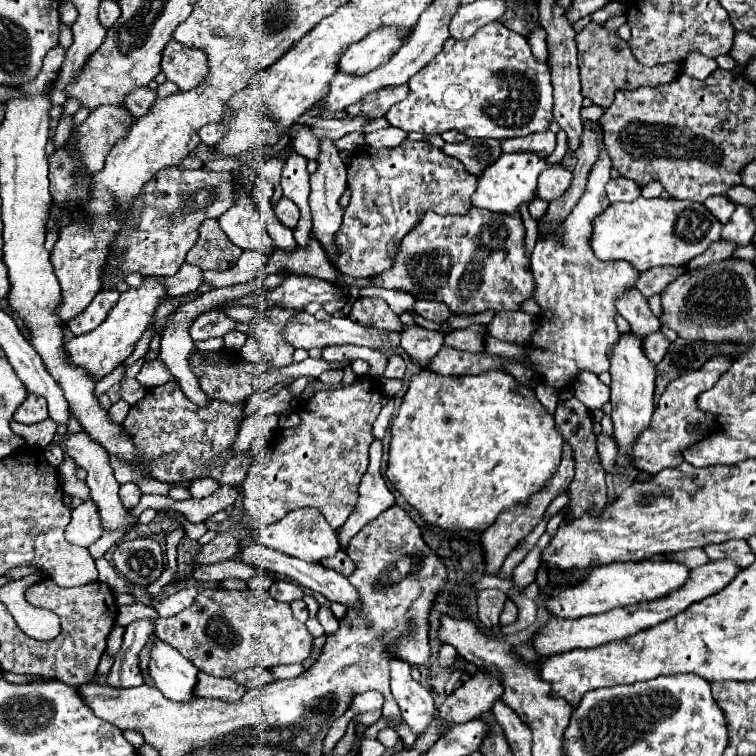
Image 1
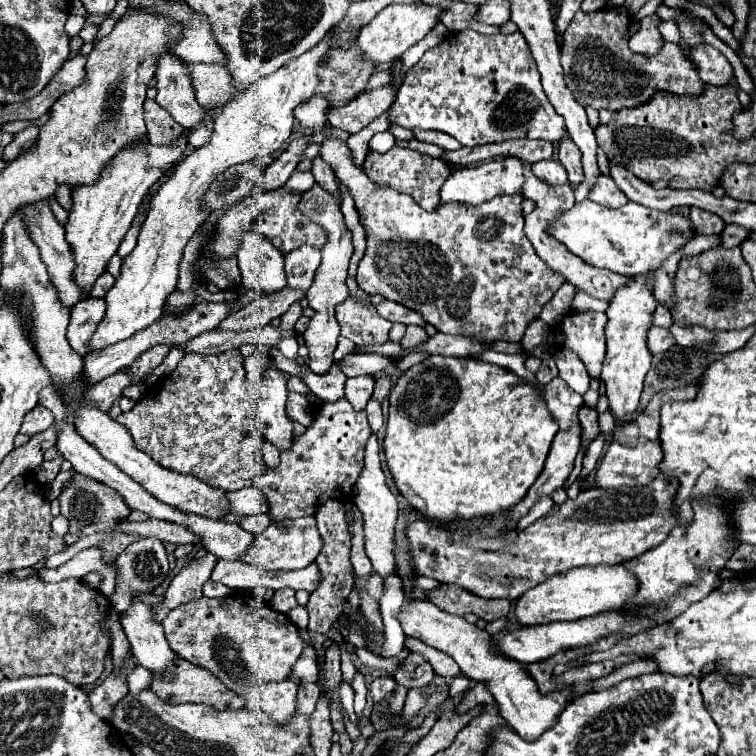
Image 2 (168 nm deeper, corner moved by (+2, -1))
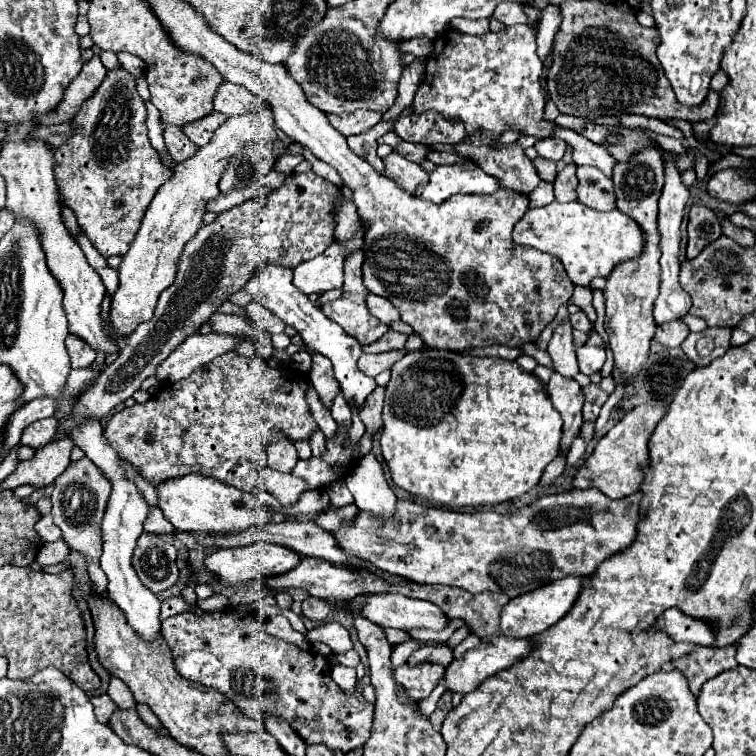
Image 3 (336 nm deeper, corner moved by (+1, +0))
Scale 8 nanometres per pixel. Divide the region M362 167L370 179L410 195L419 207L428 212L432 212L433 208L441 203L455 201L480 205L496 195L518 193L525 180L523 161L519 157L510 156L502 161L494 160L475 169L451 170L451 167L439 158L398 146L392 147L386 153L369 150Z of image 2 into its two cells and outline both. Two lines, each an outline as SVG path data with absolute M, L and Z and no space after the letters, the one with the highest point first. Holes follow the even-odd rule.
M398 146L392 147L386 153L369 150L362 167L370 179L380 184L386 184L395 191L410 195L410 198L414 199L419 207L428 212L432 212L433 208L440 206L439 191L451 173L451 167L439 158Z
M510 156L505 160L494 160L478 166L475 169L451 170L446 181L439 191L441 203L455 201L457 203L467 203L469 205L480 205L490 201L496 195L518 193L524 184L523 161L519 157Z

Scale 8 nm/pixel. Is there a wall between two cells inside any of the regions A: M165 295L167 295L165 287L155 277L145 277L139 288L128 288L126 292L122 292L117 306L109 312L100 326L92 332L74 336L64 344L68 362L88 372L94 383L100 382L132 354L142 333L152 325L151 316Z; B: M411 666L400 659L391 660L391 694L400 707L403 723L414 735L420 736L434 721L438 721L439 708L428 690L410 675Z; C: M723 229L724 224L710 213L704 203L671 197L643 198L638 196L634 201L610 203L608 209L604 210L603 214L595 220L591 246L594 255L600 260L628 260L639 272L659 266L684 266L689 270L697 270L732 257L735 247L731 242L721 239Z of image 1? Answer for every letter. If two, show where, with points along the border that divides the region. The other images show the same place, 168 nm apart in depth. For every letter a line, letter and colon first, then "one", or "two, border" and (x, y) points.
A: one
B: one
C: two, border (721, 240), (714, 241), (698, 256), (693, 258), (687, 266)

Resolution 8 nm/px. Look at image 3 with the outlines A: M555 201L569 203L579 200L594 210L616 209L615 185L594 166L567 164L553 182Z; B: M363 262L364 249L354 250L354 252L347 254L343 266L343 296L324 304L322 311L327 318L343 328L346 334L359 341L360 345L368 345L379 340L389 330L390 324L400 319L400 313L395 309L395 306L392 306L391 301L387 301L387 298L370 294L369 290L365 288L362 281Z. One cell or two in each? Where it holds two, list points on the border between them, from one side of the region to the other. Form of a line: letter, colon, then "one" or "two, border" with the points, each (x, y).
A: two, border (577, 165), (575, 176), (578, 183), (575, 193), (578, 199)
B: two, border (370, 294), (366, 298), (366, 307), (379, 320), (389, 325)

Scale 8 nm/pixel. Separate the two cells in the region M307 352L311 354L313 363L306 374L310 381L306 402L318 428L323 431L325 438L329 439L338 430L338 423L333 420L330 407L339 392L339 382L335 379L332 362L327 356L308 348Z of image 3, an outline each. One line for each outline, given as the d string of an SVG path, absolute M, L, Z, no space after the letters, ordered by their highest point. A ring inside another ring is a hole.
M308 349L311 354L312 364L307 377L310 385L314 386L316 394L318 394L320 402L325 406L331 407L335 395L339 392L339 382L336 381L332 371L332 362L321 353L316 353L316 350Z
M312 385L306 392L306 402L310 407L311 416L314 418L318 428L323 431L325 438L332 438L337 433L338 423L333 420L330 407L320 402L319 396Z

